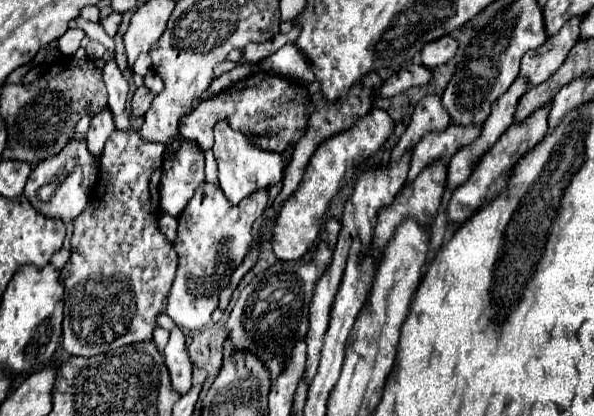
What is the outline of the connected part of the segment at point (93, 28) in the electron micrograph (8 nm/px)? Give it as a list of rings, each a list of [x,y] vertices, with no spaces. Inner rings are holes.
[[[83,17],[75,19],[75,25],[87,33],[90,40],[97,40],[104,45],[106,50],[115,52],[116,45],[113,38],[109,37],[99,22],[85,21]]]

